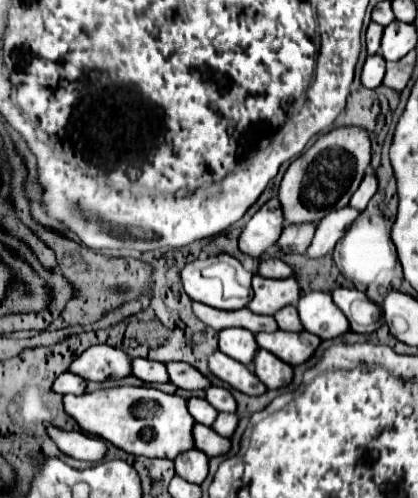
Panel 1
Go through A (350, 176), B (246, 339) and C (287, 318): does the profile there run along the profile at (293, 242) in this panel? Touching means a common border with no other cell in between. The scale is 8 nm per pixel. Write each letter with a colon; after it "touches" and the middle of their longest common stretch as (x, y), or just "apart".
A: touches (300, 223)
B: apart
C: apart

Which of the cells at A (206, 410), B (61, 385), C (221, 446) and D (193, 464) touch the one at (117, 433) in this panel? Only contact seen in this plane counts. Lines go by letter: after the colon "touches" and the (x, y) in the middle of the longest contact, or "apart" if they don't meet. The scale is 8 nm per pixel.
A: touches (189, 412)
B: touches (73, 394)
C: touches (193, 436)
D: touches (184, 452)

